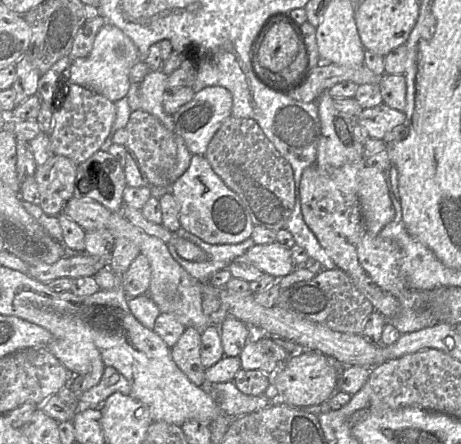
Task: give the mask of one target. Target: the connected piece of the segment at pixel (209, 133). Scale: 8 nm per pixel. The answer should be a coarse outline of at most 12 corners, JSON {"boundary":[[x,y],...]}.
{"boundary":[[221,86],[197,90],[172,115],[191,154],[203,155],[231,116]]}

